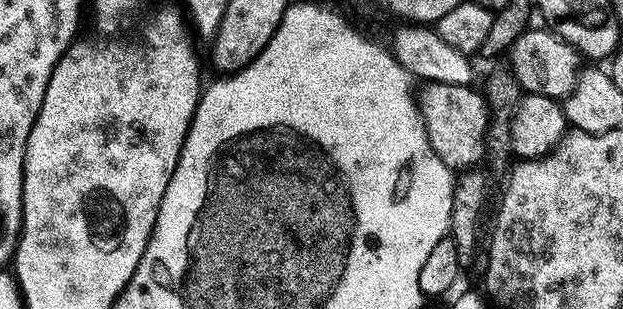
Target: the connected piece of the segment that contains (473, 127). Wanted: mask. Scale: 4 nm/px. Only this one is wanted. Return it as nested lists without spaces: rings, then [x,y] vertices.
[[[430,82],[419,94],[419,109],[431,148],[448,170],[469,172],[486,160],[489,150],[490,108],[486,95],[473,86]]]

